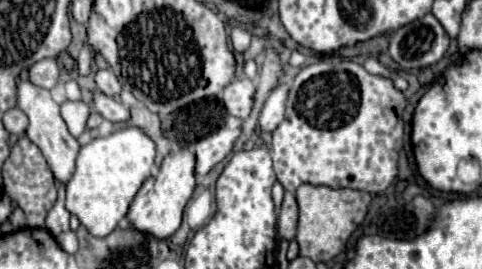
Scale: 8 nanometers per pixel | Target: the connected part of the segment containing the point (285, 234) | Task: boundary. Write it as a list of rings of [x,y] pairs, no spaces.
[[[285,191],[277,231],[279,231],[281,239],[287,239],[287,241],[291,241],[297,231],[297,201],[295,201],[295,195],[289,191]]]

